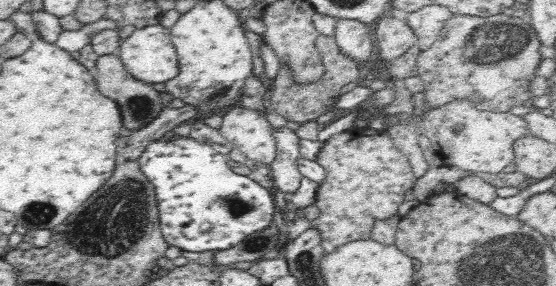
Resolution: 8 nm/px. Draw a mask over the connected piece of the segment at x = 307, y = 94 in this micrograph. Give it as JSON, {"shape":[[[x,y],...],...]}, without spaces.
{"shape":[[[320,35],[318,39],[316,39],[315,44],[325,67],[324,75],[320,80],[308,85],[297,85],[297,83],[292,80],[290,67],[281,63],[274,79],[273,90],[270,92],[270,107],[274,112],[278,113],[278,115],[285,117],[290,125],[294,122],[302,124],[311,120],[314,121],[320,115],[328,112],[339,97],[340,89],[342,89],[344,85],[352,83],[352,81],[358,81],[361,75],[361,66],[338,47],[334,36]]]}

